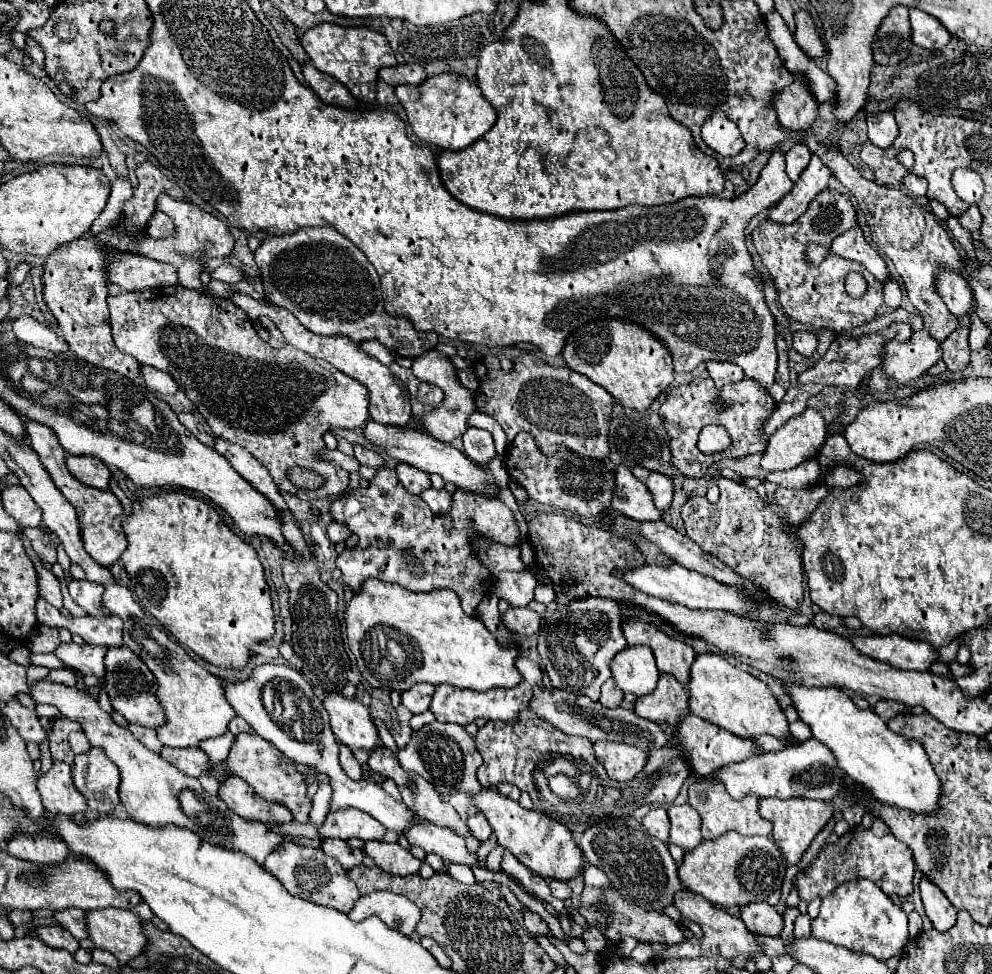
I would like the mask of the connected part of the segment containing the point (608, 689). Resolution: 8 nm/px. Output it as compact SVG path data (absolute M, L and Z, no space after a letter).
M609 678L603 686L601 686L601 698L599 702L605 706L605 708L617 708L621 706L623 702L623 690L615 684L613 678Z

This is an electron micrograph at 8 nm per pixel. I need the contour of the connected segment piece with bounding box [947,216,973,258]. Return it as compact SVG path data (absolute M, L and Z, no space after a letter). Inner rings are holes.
M949 216L949 218L947 218L947 226L951 228L953 236L955 236L955 238L957 238L957 240L959 240L961 244L963 244L963 248L965 248L967 256L969 256L969 258L973 258L973 244L971 244L971 232L967 232L965 228L961 228L955 216Z

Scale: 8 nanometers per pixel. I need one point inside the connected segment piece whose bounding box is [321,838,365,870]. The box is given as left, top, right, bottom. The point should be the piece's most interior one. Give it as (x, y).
(341, 851)

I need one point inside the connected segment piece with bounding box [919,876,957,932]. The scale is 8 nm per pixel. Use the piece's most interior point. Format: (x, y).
(940, 911)

